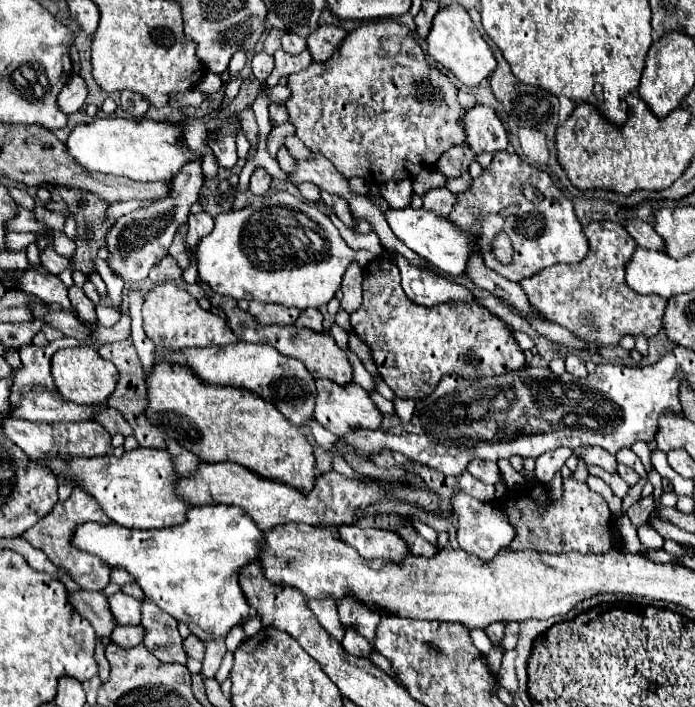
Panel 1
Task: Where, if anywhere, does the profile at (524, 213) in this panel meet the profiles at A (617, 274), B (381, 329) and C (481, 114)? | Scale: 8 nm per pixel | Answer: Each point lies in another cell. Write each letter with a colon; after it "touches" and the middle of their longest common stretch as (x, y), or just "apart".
A: touches (564, 262)
B: apart
C: touches (501, 150)

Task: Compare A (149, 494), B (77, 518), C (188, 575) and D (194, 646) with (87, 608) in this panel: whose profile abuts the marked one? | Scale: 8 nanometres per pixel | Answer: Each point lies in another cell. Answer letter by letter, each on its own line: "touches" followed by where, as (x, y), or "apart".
A: apart
B: touches (91, 590)
C: apart
D: apart

